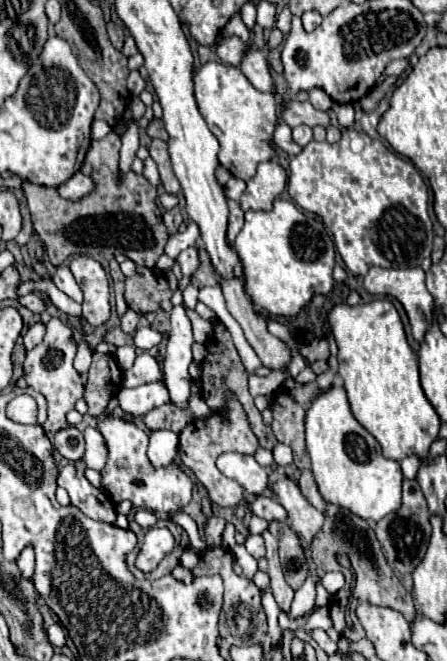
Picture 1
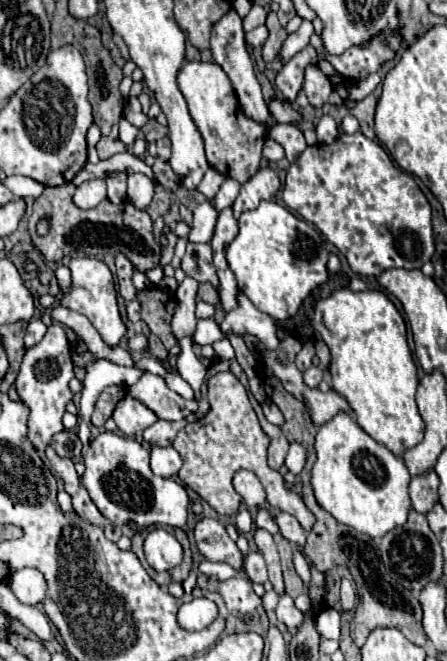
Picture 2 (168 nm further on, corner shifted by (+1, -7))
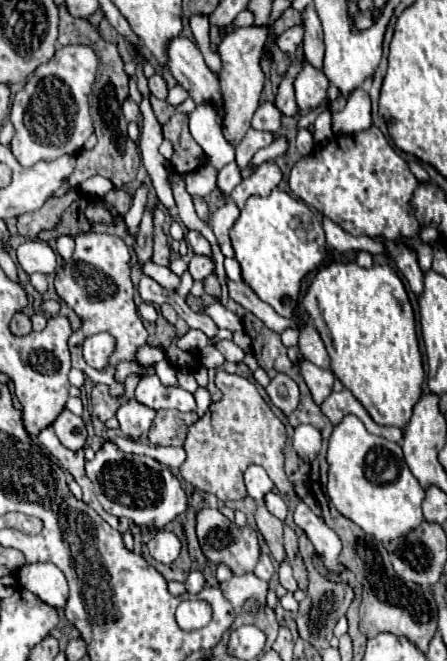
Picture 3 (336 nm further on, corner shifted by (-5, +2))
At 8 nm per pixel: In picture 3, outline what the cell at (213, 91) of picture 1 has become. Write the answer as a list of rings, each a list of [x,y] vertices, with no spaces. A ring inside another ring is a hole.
[[[178,35],[168,41],[166,45],[166,55],[168,55],[168,69],[174,75],[174,79],[190,91],[190,97],[196,103],[202,101],[214,101],[220,103],[220,79],[214,75],[196,47],[190,39]]]

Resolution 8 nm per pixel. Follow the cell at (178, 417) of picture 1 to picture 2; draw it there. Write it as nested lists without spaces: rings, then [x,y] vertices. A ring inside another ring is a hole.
[[[158,420],[150,428],[144,430],[144,440],[152,446],[170,446],[176,438],[176,434],[186,426],[186,420],[180,422],[168,422],[168,420]]]

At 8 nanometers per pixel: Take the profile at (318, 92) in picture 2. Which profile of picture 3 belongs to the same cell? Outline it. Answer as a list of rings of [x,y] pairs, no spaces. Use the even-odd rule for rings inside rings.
[[[308,5],[302,11],[302,25],[304,25],[304,57],[312,65],[318,65],[318,69],[322,69],[322,53],[324,53],[322,25],[312,5]]]

